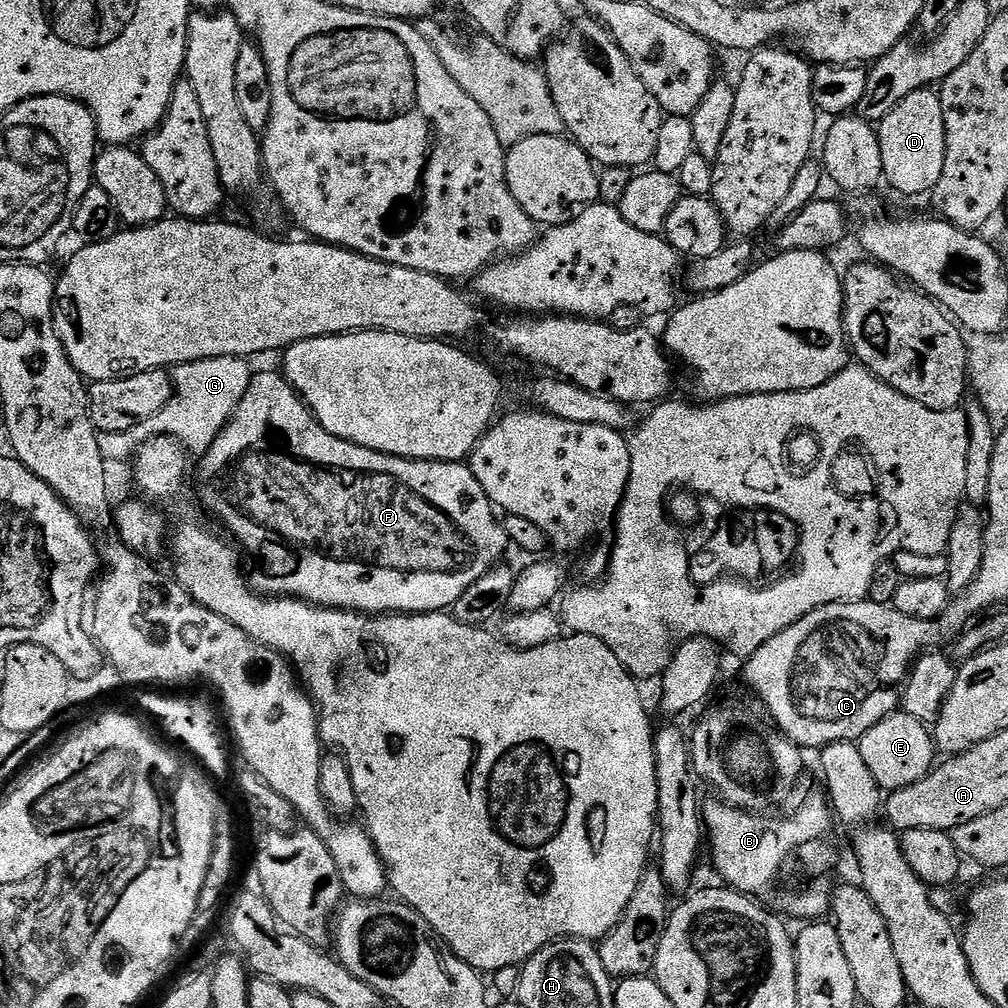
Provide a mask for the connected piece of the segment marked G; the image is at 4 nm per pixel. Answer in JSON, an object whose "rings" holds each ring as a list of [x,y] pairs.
{"rings":[[[227,356],[179,365],[180,380],[178,376],[174,384],[174,394],[153,420],[125,432],[99,433],[100,453],[104,455],[105,461],[131,461],[141,446],[153,436],[172,436],[192,454],[208,452],[220,431],[231,422],[236,407],[240,405],[250,386],[254,372],[253,369],[248,369],[248,364],[247,359]]]}

